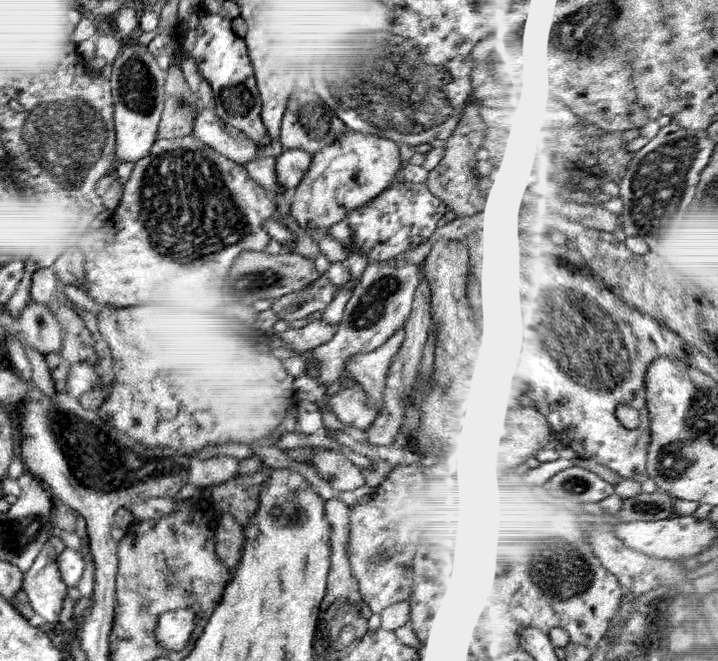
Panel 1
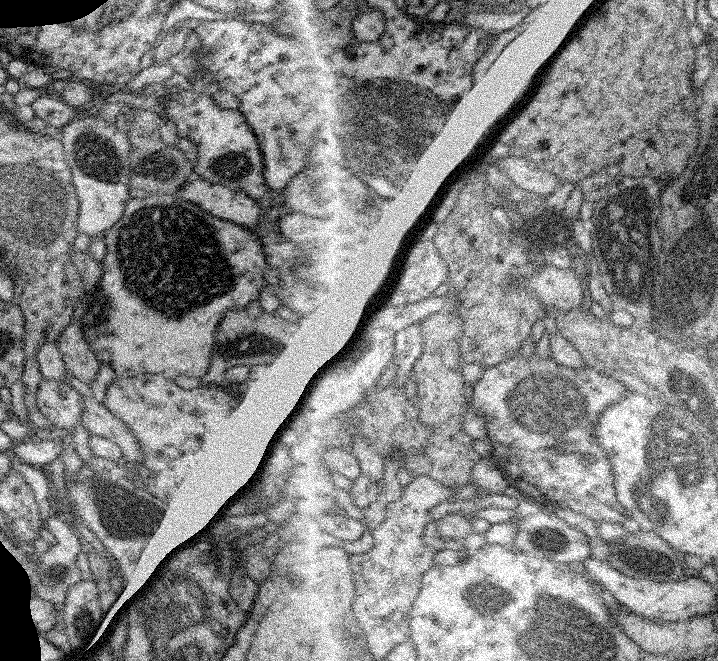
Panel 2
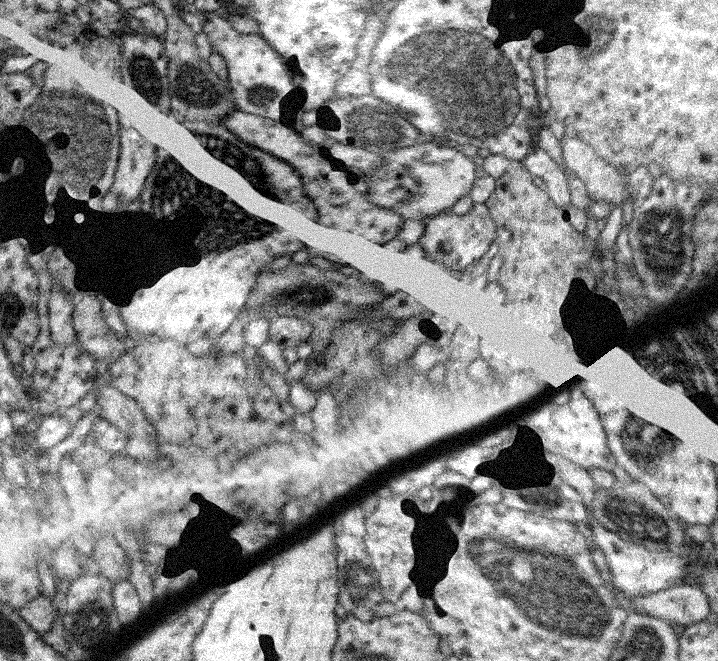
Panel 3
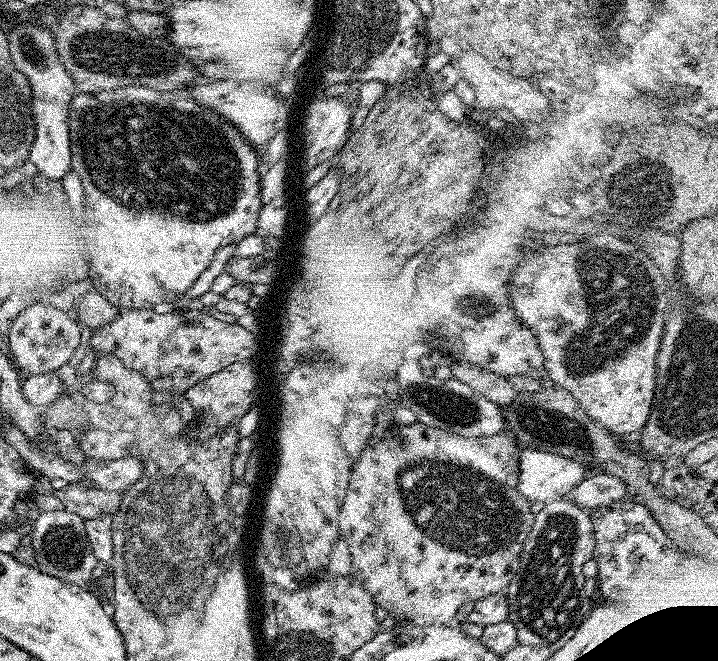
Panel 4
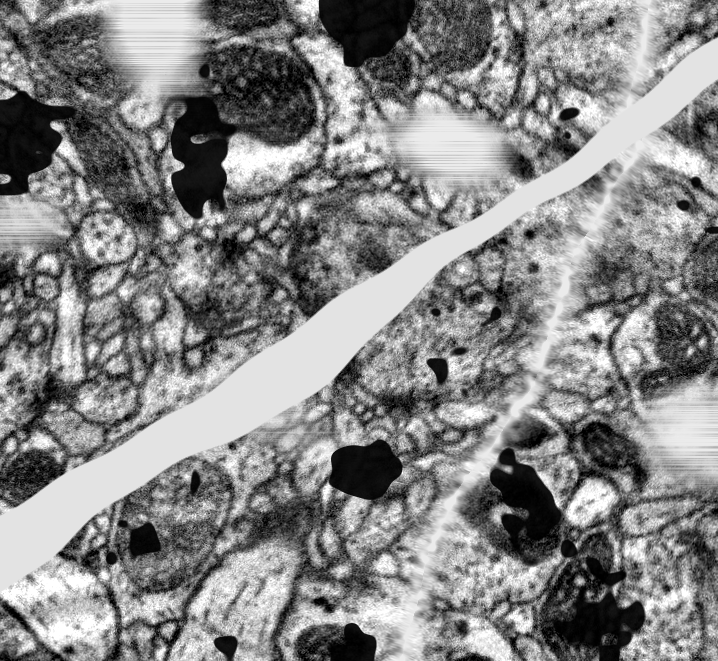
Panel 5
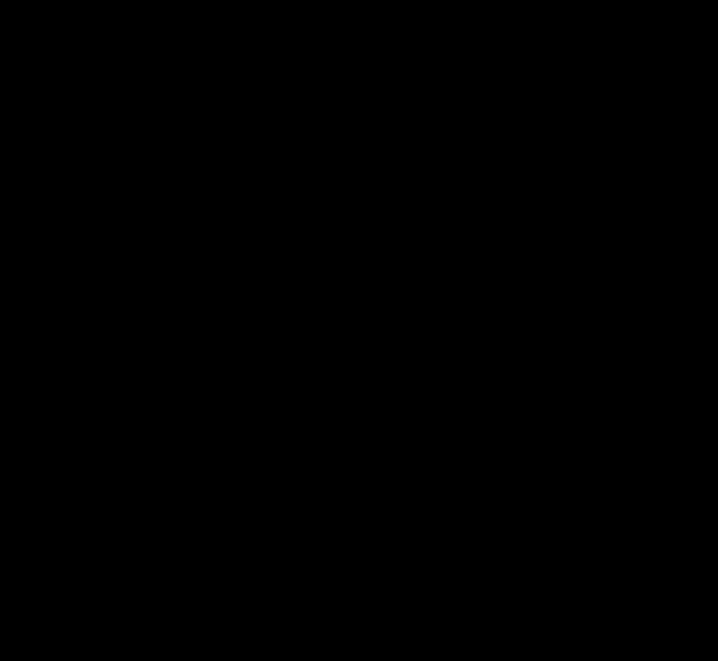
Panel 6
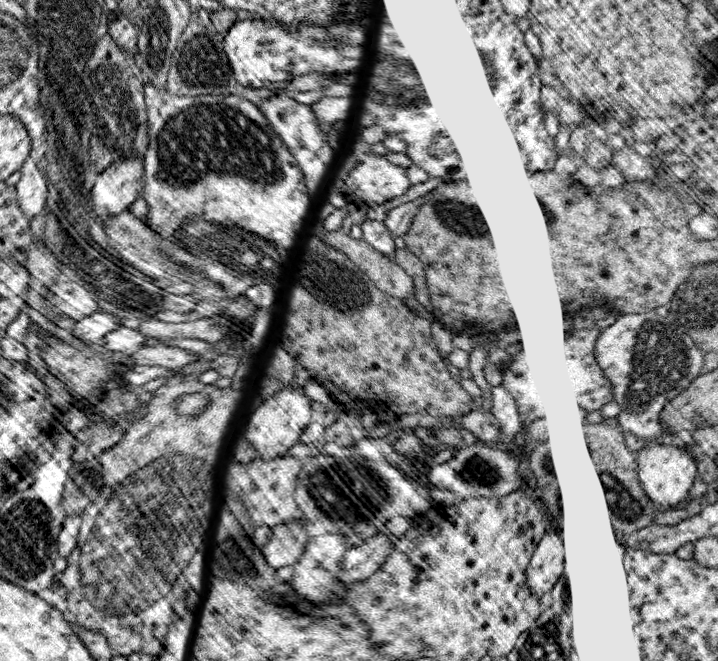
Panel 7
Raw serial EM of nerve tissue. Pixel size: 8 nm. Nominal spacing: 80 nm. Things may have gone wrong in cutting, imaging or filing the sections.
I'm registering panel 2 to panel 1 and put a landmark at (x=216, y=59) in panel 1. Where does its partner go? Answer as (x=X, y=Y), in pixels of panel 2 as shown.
(x=200, y=126)

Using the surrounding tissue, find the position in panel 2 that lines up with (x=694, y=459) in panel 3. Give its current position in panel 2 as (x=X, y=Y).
(x=705, y=503)

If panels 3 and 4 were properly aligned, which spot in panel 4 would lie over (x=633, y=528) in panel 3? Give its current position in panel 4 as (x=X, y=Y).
(x=553, y=436)

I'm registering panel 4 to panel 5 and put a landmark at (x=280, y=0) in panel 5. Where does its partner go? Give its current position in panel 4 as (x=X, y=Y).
(x=185, y=50)

